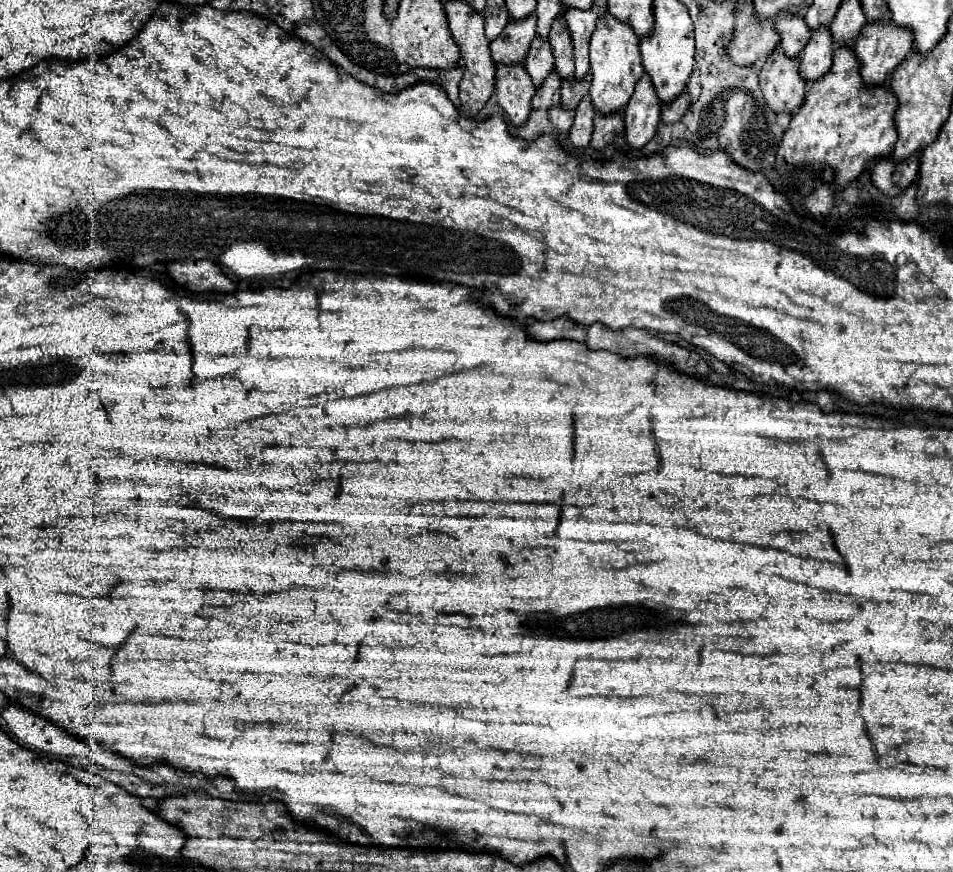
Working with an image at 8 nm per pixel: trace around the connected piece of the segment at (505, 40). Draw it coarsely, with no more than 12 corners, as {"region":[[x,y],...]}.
{"region":[[535,15],[507,23],[489,45],[495,63],[519,65],[535,37]]}

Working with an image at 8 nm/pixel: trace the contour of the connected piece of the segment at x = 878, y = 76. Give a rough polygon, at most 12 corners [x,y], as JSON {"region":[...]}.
{"region":[[867,23],[853,47],[867,87],[883,85],[911,53],[911,35]]}

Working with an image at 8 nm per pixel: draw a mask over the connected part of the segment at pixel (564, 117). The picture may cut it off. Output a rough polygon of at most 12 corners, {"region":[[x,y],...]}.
{"region":[[563,107],[549,111],[549,121],[559,135],[573,125],[573,111]]}

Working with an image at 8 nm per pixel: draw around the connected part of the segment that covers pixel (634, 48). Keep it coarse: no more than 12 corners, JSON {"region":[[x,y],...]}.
{"region":[[607,13],[591,35],[591,101],[623,111],[643,77],[639,37]]}

